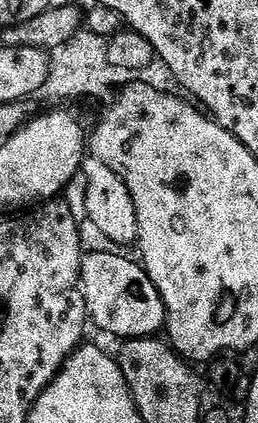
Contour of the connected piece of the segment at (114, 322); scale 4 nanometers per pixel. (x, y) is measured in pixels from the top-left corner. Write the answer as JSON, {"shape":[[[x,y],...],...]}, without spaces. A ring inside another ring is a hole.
{"shape":[[[118,250],[91,251],[83,256],[81,286],[90,322],[116,335],[119,341],[146,339],[160,334],[167,326],[167,310],[157,285],[147,276],[142,262],[118,255]],[[159,331],[159,332],[158,332]]]}

